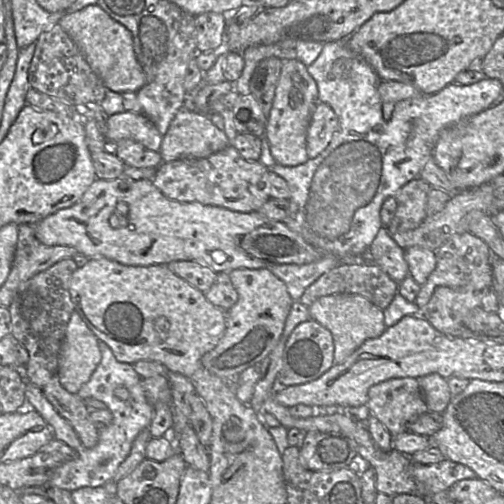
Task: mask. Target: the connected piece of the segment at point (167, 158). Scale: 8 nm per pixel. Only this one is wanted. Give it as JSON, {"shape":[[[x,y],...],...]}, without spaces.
{"shape":[[[187,107],[180,109],[163,137],[159,152],[162,161],[170,163],[180,159],[203,159],[229,147],[227,135],[213,124],[209,116]]]}

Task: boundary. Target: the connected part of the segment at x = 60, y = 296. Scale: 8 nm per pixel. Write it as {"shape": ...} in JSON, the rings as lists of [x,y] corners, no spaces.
{"shape":[[[67,258],[35,275],[21,286],[9,311],[12,322],[11,334],[29,354],[29,361],[26,364],[27,382],[42,391],[57,412],[73,427],[83,446],[89,449],[98,443],[98,427],[91,421],[84,400],[78,394],[69,393],[63,388],[58,376],[61,345],[70,317],[76,309],[71,299],[69,284],[77,268],[75,260]]]}

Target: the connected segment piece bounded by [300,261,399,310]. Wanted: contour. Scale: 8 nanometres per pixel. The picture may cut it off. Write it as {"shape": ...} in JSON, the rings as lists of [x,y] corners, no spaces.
{"shape":[[[365,261],[354,264],[341,264],[324,273],[303,293],[300,302],[309,307],[318,298],[332,294],[358,294],[384,310],[398,293],[399,284],[375,263]]]}

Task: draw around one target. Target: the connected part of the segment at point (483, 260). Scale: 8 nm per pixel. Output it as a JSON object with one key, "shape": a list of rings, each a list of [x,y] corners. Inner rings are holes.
{"shape":[[[469,231],[452,235],[436,251],[436,268],[421,286],[415,300],[417,306],[422,310],[430,301],[435,289],[439,286],[450,288],[478,289],[487,293],[493,288],[493,274],[491,262],[493,254],[489,246],[481,238]]]}

